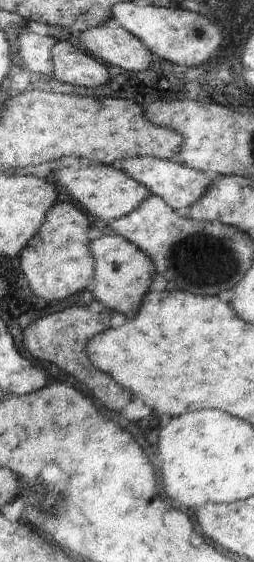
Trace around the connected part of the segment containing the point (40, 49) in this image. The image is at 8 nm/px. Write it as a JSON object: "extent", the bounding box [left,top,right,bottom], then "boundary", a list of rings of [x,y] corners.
{"extent":[19,33,57,75],"boundary":[[[21,33],[19,35],[19,55],[33,73],[53,75],[54,63],[51,49],[57,42],[52,36]]]}

